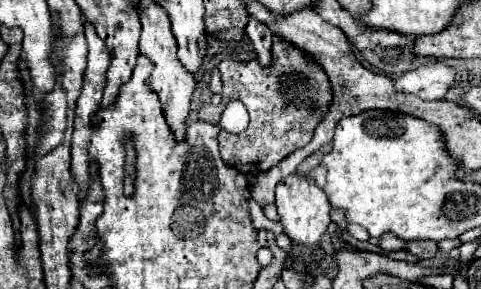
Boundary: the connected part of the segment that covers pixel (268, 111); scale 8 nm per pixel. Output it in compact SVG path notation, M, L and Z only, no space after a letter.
M274 37L272 41L272 63L262 67L258 59L248 63L240 61L222 61L220 65L222 75L222 103L214 107L212 103L202 103L198 107L198 119L218 125L220 115L228 101L242 101L250 113L250 125L240 135L228 133L220 129L220 157L242 171L244 175L256 177L274 165L278 165L286 155L310 143L314 129L326 117L332 105L332 89L326 71L302 49L296 45Z

